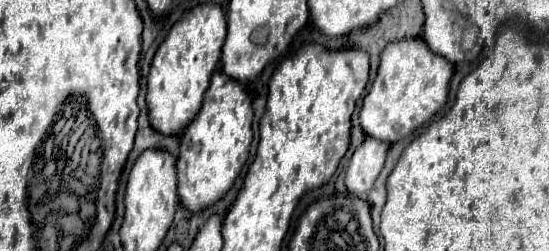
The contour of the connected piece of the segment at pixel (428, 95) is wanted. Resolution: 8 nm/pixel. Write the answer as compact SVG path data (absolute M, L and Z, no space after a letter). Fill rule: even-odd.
M421 38L395 40L385 46L369 94L363 98L361 126L367 136L393 144L427 122L447 102L453 64L433 54Z

